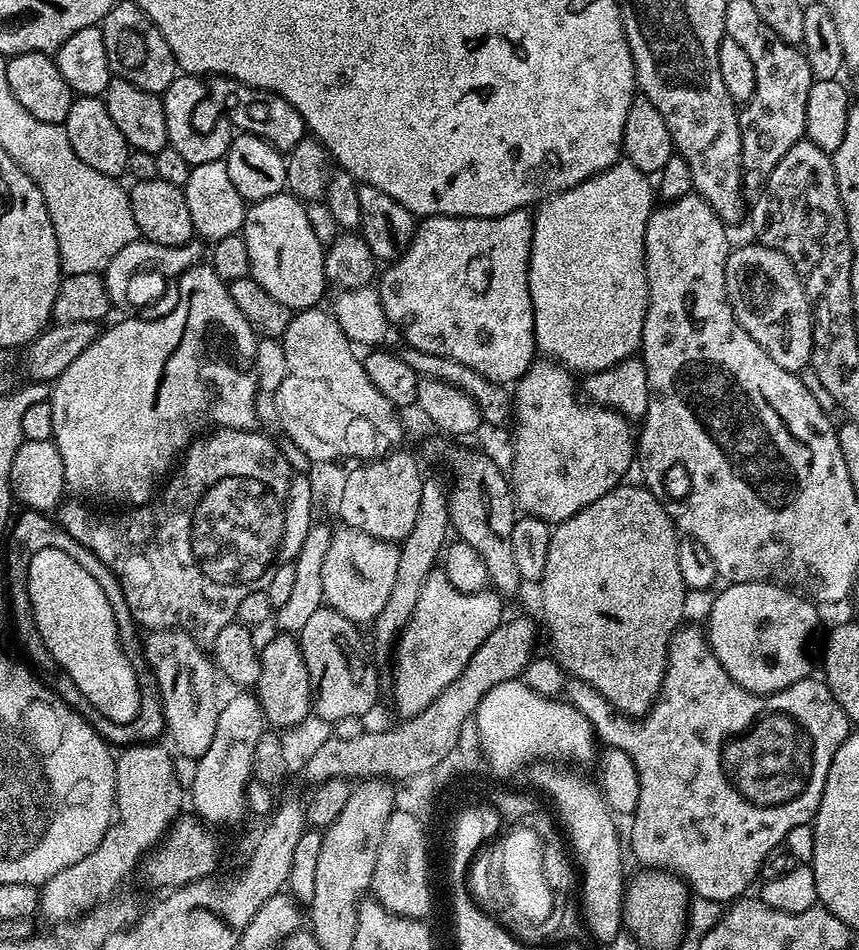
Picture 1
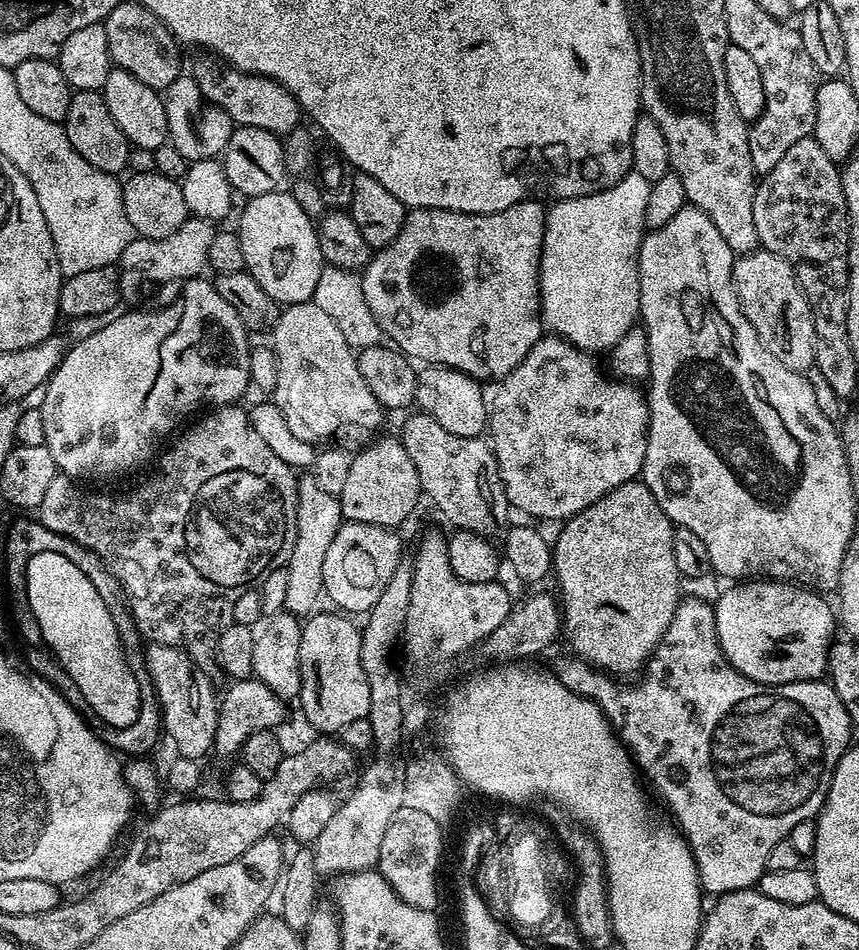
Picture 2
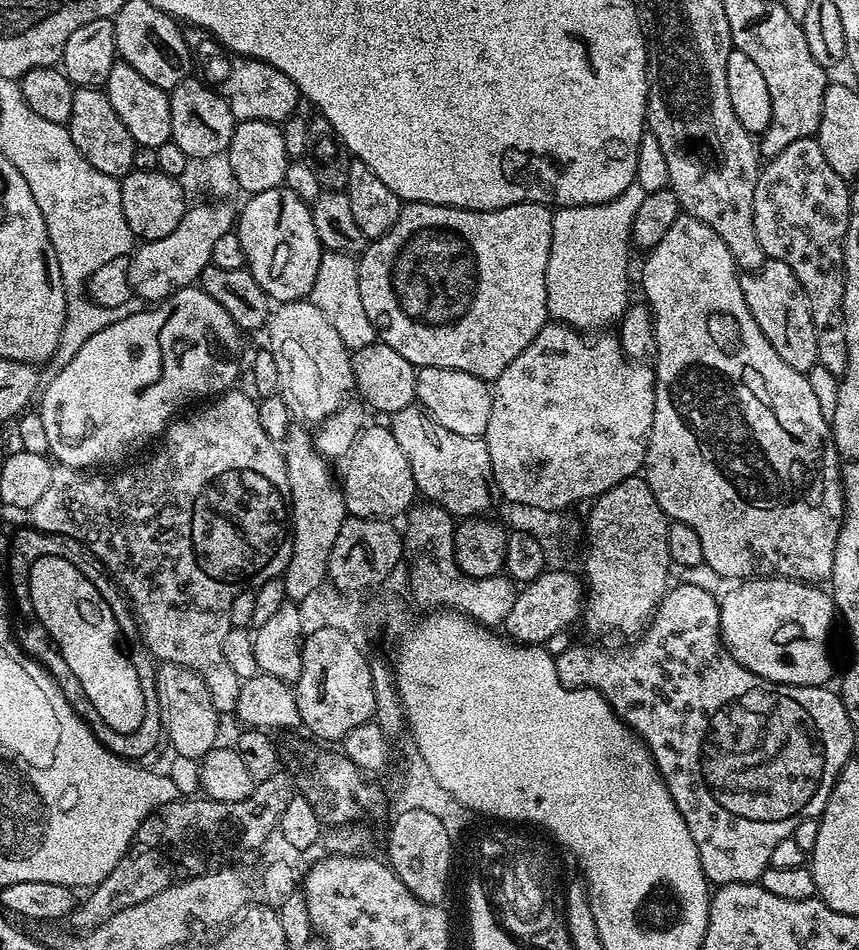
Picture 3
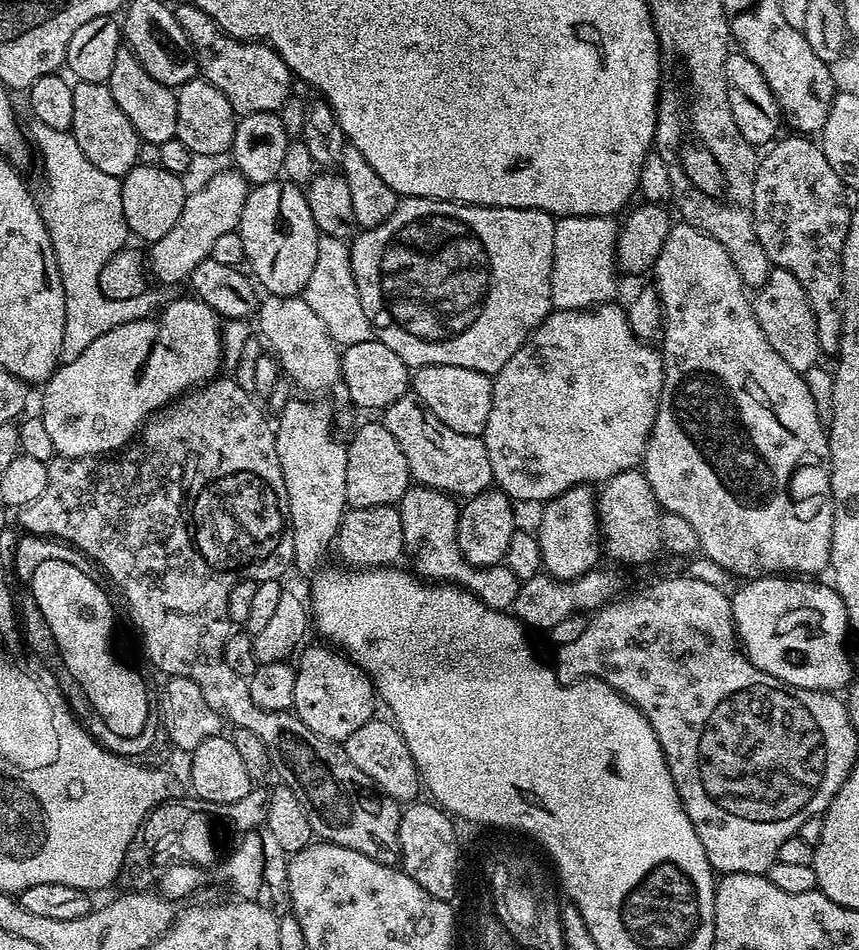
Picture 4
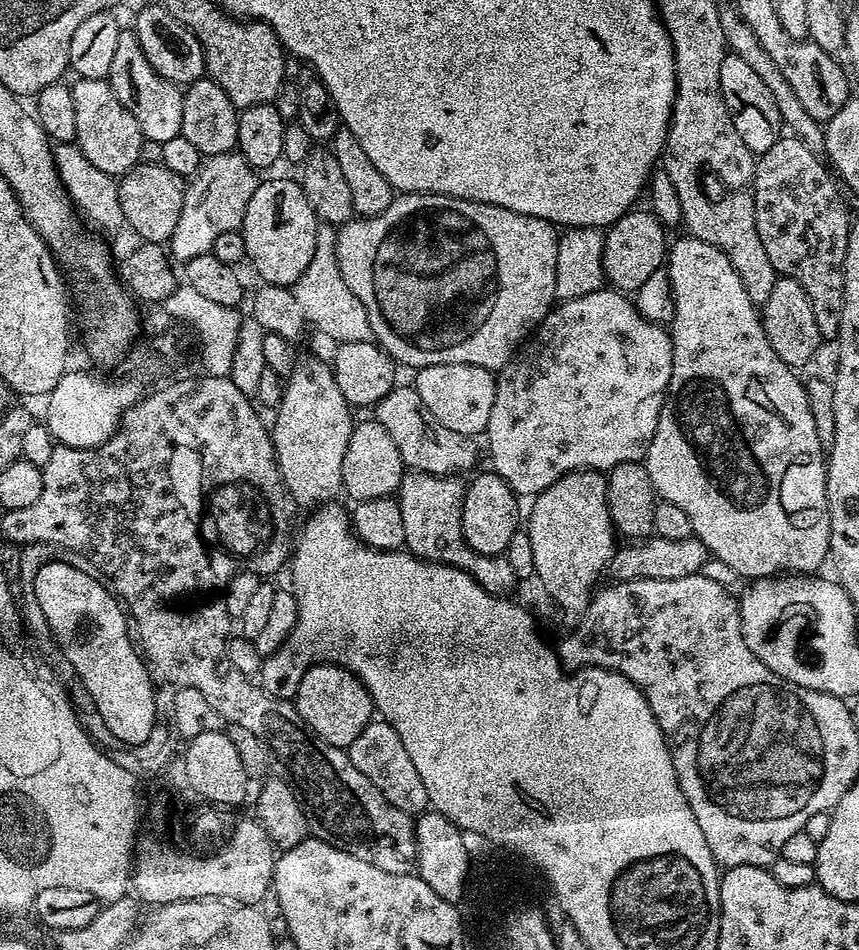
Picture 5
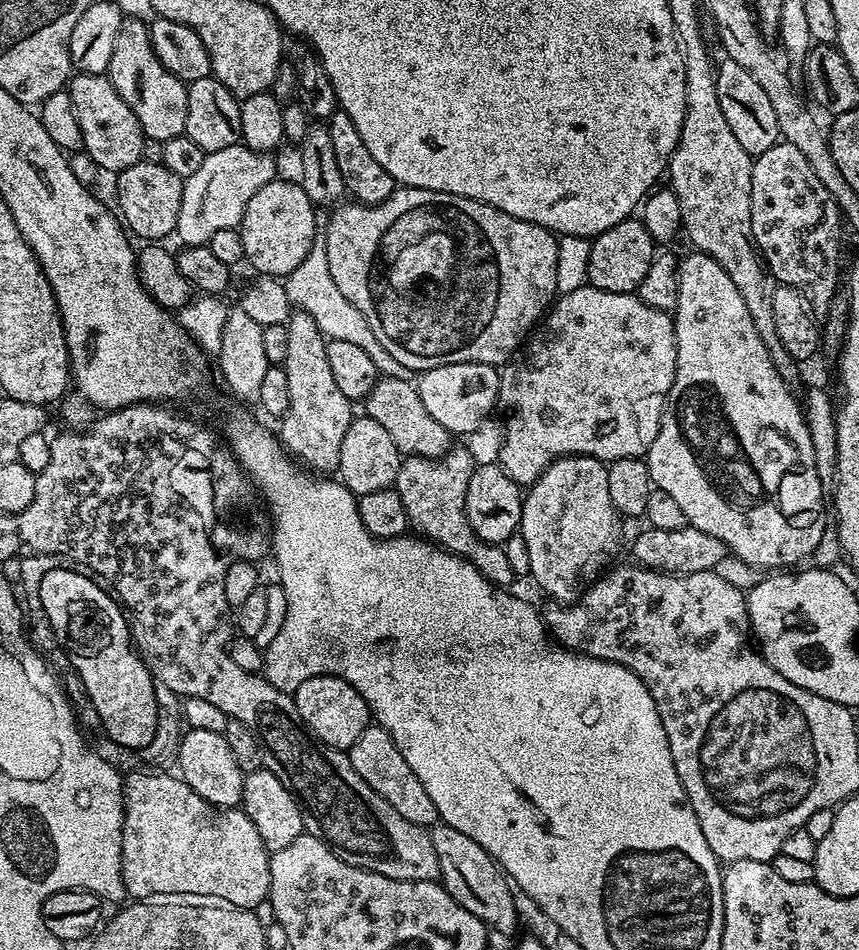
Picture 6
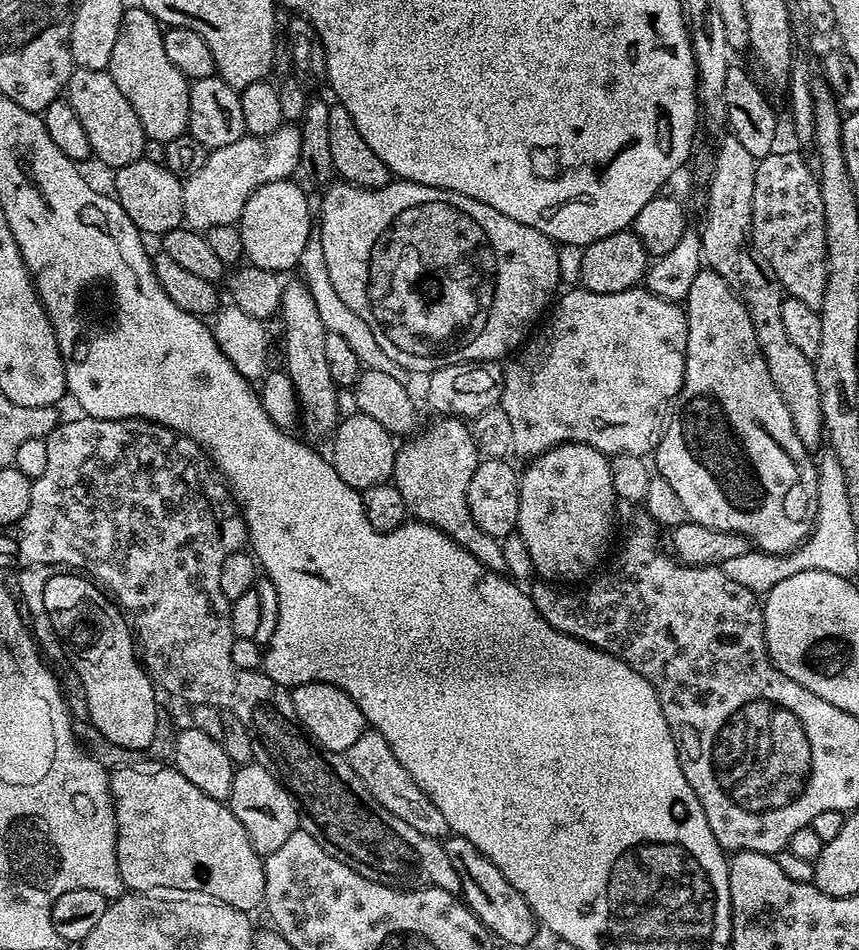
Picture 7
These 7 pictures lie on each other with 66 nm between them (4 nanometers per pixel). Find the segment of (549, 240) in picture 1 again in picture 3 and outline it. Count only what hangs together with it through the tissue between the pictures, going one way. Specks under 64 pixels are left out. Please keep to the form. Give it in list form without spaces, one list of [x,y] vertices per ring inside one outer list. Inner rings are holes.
[[[638,183],[626,186],[618,198],[605,204],[557,207],[552,214],[552,237],[550,238],[550,258],[546,262],[546,306],[553,321],[568,325],[585,334],[604,330],[607,324],[615,325],[627,310],[628,297],[628,248],[632,244],[634,214],[642,206],[644,197]]]

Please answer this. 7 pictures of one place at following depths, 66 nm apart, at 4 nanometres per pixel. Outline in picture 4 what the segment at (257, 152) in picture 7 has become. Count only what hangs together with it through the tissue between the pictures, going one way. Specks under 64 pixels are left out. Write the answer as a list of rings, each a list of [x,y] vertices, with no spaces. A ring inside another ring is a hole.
[[[235,170],[216,172],[205,182],[204,188],[197,192],[189,191],[182,206],[182,215],[178,217],[178,222],[174,222],[174,230],[170,230],[166,238],[155,241],[151,245],[152,253],[147,253],[146,268],[151,279],[161,280],[159,283],[164,286],[183,285],[194,268],[211,257],[216,239],[239,229],[242,206],[246,206],[249,191],[250,185],[244,175]]]

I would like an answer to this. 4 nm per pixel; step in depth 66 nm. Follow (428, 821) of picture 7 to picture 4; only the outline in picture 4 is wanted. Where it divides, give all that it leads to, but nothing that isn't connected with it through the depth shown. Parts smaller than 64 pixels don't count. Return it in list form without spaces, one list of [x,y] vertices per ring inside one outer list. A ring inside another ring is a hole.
[[[373,718],[366,722],[366,726],[358,726],[350,738],[342,742],[342,747],[346,758],[362,770],[362,774],[367,780],[371,780],[375,787],[379,788],[384,795],[397,802],[412,802],[416,796],[422,792],[422,781],[420,772],[416,768],[414,758],[410,758],[410,750],[402,738],[402,734],[391,719]]]

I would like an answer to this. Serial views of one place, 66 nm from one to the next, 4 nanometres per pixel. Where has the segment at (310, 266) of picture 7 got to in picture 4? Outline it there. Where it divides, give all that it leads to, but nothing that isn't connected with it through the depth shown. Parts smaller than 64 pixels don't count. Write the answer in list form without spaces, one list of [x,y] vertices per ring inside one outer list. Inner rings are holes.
[[[321,235],[318,258],[314,258],[314,274],[310,274],[310,282],[306,282],[302,293],[306,306],[310,306],[322,320],[322,326],[326,326],[328,337],[340,346],[366,342],[374,336],[370,318],[366,318],[366,310],[362,310],[362,298],[358,298],[358,286],[354,286],[348,249],[349,245],[343,239]]]

